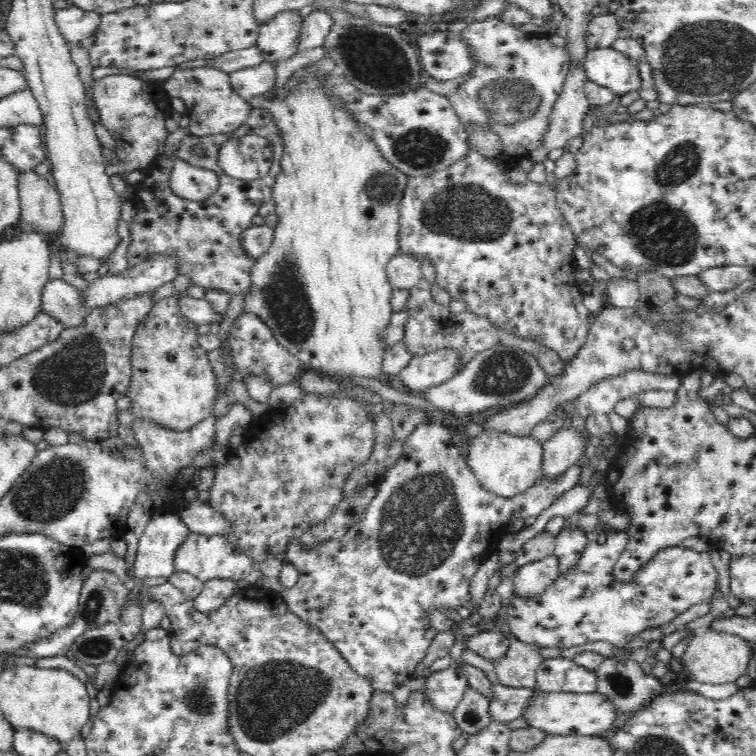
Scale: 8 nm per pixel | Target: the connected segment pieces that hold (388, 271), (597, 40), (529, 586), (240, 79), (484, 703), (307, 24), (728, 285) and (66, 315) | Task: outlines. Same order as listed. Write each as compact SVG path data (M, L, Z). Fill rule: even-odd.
M397 254L384 268L384 281L393 289L409 290L422 278L420 266L414 258Z
M614 14L592 16L586 26L586 30L584 30L584 39L588 51L611 48L619 38L617 32L619 30Z
M550 554L536 562L522 565L513 578L513 586L521 594L538 595L558 578L560 572L560 559L555 554Z
M262 62L254 66L242 68L229 74L234 90L248 101L260 97L274 87L276 80L276 66Z
M470 684L466 686L453 713L458 726L467 736L476 735L493 721L490 717L489 698Z
M320 10L310 12L303 18L300 27L299 49L306 50L324 46L334 26L336 26L336 21L332 14Z
M730 265L700 270L696 275L708 292L728 292L751 278L752 273L749 267Z
M64 279L48 281L43 292L42 310L58 321L63 329L81 327L91 311L83 304L78 289L70 286Z

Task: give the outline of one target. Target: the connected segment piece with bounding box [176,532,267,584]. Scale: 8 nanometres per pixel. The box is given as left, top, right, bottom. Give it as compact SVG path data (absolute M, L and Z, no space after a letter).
M192 532L188 542L184 543L177 550L176 571L188 573L202 582L208 580L208 578L214 578L214 576L222 576L235 581L244 579L254 584L255 582L266 580L267 577L262 570L256 568L254 563L254 561L242 555L242 553L236 552L236 549L232 549L220 535L214 534L208 537L204 534Z

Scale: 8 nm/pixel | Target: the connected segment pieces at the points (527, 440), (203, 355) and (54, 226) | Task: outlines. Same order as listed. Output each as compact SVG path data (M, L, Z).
M484 427L474 438L464 437L464 441L468 443L467 466L485 491L509 498L537 484L542 465L543 445L531 434L508 434L507 431Z
M177 295L155 300L150 314L138 325L132 345L133 375L127 396L132 400L132 410L138 417L155 419L172 430L190 430L199 422L215 416L216 405L223 396L217 374L208 361L207 350L200 344L199 325L186 318L177 303Z
M36 172L19 175L21 218L27 228L44 236L60 234L65 214L60 193L51 179L41 179Z

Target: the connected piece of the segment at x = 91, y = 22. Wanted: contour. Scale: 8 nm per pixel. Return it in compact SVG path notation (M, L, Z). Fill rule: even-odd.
M75 5L56 12L56 23L67 43L74 46L79 41L93 36L100 25L102 15L92 10L86 11Z

